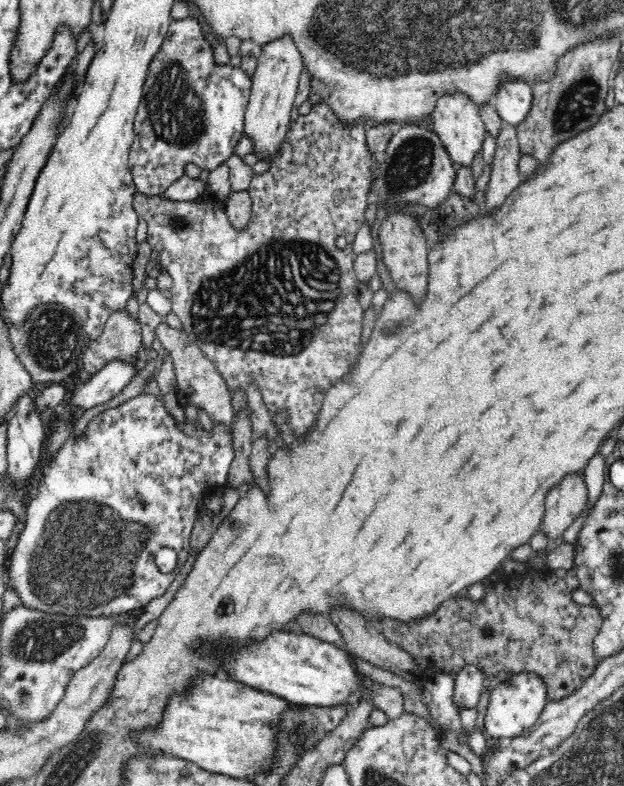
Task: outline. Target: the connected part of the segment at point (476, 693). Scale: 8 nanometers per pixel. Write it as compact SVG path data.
M467 664L460 672L455 675L454 682L454 705L456 710L464 708L475 708L480 698L484 673L476 664Z

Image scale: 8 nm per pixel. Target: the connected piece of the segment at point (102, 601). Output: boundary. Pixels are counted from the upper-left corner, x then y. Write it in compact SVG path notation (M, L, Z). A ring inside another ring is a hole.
M139 395L136 398L124 402L114 408L102 411L94 416L84 434L78 438L68 438L60 447L60 450L51 457L48 464L40 472L40 480L33 490L27 504L24 530L18 537L17 543L13 544L13 556L10 558L9 588L13 588L19 594L22 605L26 608L44 611L47 613L60 613L63 615L82 615L96 618L96 616L110 616L130 610L141 610L151 600L162 596L176 578L180 568L190 554L189 548L191 532L196 524L198 508L216 484L225 485L227 476L235 455L233 449L233 437L231 428L224 424L213 424L212 430L207 432L200 425L199 420L187 420L183 426L178 424L168 410L164 407L163 396ZM160 548L172 548L177 552L177 565L170 573L162 573L156 563L154 555Z

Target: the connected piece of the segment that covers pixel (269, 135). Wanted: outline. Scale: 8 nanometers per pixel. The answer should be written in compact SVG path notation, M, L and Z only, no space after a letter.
M290 35L271 40L263 44L261 49L262 52L257 58L255 72L251 77L251 95L246 106L246 112L244 112L244 136L248 136L253 140L254 150L252 152L260 156L259 160L271 158L273 162L277 153L280 152L280 148L282 148L282 143L291 125L290 111L294 106L298 80L300 80L300 72L304 70L304 63L302 63L302 55Z

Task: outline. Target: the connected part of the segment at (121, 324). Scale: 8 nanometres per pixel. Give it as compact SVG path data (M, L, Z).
M124 308L114 311L106 321L102 334L86 347L82 357L84 371L97 374L112 360L135 364L142 348L141 322Z

